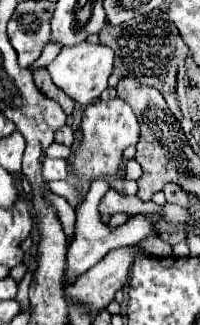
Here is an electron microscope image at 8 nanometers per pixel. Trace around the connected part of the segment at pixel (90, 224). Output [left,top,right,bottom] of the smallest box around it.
[66,180,156,284]

